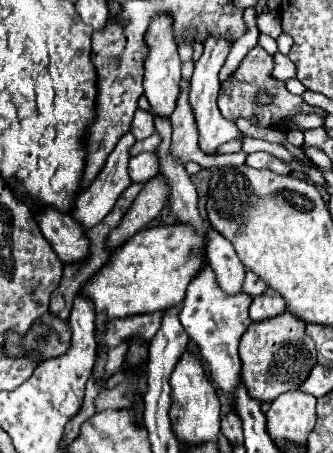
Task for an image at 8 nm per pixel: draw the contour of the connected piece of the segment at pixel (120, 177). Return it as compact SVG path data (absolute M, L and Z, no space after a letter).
M133 132L123 134L123 136L119 138L115 150L113 150L111 156L107 158L103 170L99 172L99 176L97 176L97 178L91 182L91 186L89 186L87 190L83 190L83 192L79 194L79 198L75 200L73 210L71 210L71 216L73 216L83 228L89 230L89 228L93 228L95 224L99 224L99 222L107 216L107 212L115 206L115 202L117 202L117 198L121 196L121 192L131 186L131 178L129 178L129 174L127 174L127 166L129 166L129 148L131 148L133 142L135 142Z

